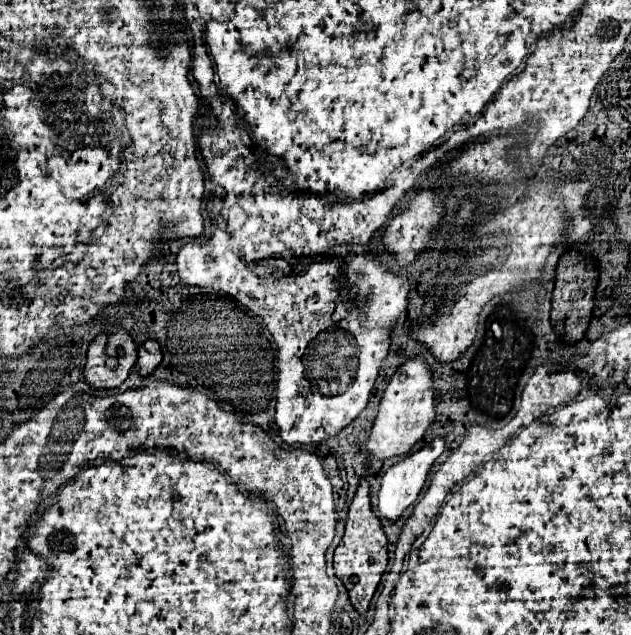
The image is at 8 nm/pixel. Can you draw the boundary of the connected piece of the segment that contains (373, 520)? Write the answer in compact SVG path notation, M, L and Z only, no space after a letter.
M362 480L350 510L348 510L348 522L346 522L346 532L342 542L334 550L334 572L342 580L342 584L348 590L350 602L356 608L360 616L366 616L370 600L380 584L380 578L386 570L388 564L388 550L386 550L386 536L382 532L380 520L374 516L370 508L370 494L368 494L368 480Z

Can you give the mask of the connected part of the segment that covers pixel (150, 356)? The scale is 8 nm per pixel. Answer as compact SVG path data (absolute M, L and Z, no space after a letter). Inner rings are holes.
M148 340L144 346L140 346L136 368L138 368L138 374L140 374L142 378L144 378L144 376L150 376L160 362L162 362L162 352L160 352L158 342Z

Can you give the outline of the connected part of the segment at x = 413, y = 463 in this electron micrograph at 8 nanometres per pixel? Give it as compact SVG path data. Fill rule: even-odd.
M436 438L432 444L424 446L420 452L410 454L408 458L404 458L402 462L394 464L390 470L386 470L386 474L382 476L382 488L378 492L378 514L390 522L396 522L404 510L418 498L418 494L422 492L428 472L432 470L434 462L438 460L438 456L444 452L444 440Z

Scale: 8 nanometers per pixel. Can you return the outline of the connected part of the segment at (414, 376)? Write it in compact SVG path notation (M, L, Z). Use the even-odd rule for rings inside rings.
M412 358L402 364L392 380L388 382L384 396L380 400L380 410L374 420L370 440L366 444L368 454L378 460L404 456L412 450L412 446L424 436L428 426L434 422L434 390L432 390L432 374L428 364L422 358Z

